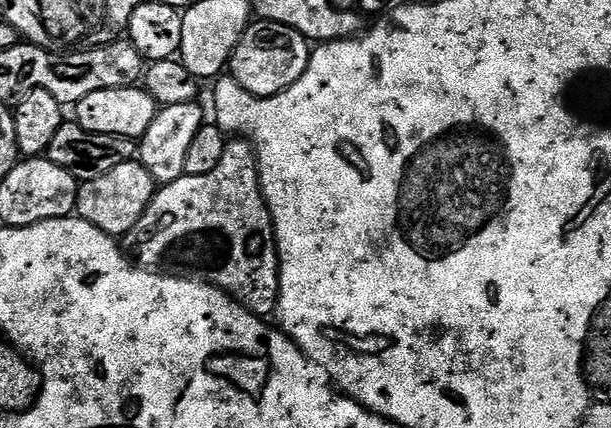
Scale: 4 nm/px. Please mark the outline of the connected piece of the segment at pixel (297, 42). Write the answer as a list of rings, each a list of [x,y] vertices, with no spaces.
[[[256,19],[247,25],[233,50],[229,75],[249,94],[260,98],[276,96],[305,74],[312,51],[312,45],[297,30],[272,20]]]

